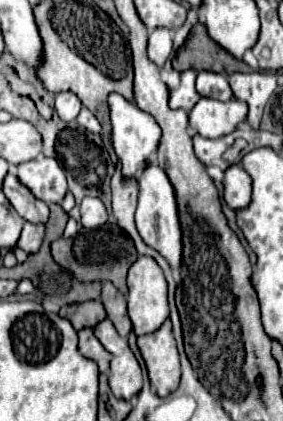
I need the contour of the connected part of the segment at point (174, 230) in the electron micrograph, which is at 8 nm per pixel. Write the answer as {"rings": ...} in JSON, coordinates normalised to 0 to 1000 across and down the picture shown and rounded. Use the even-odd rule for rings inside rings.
{"rings":[[[527,382],[491,420],[491,492],[477,506],[477,525],[505,572],[527,587],[555,591],[597,620],[604,634],[633,634],[647,582],[640,582],[640,549],[633,549],[633,511],[618,492],[618,454],[604,454],[604,435],[583,406],[548,382]]]}

